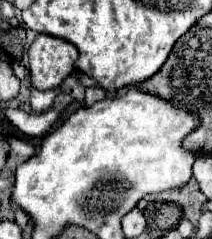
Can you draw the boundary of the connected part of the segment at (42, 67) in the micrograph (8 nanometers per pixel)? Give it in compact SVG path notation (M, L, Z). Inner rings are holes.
M38 34L28 50L28 70L32 86L36 90L58 88L74 70L76 58L78 50L70 42L52 38L48 34Z

